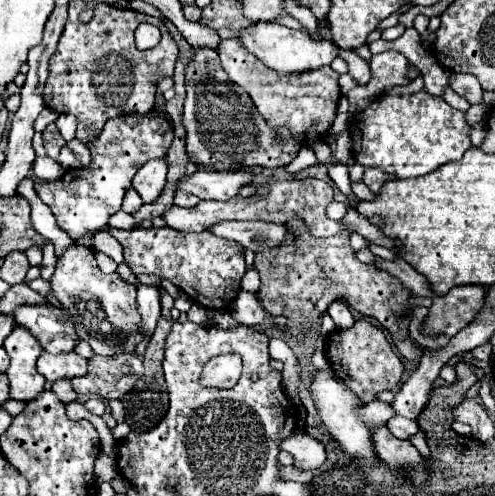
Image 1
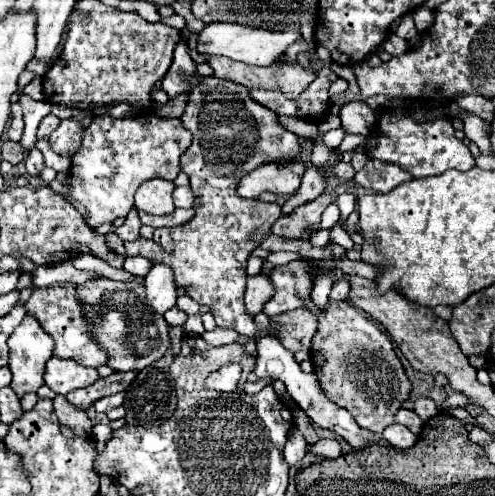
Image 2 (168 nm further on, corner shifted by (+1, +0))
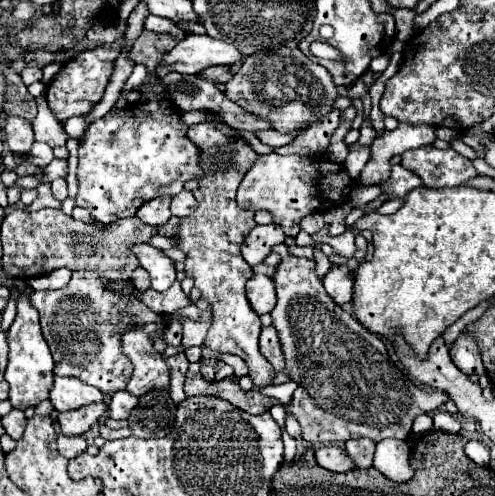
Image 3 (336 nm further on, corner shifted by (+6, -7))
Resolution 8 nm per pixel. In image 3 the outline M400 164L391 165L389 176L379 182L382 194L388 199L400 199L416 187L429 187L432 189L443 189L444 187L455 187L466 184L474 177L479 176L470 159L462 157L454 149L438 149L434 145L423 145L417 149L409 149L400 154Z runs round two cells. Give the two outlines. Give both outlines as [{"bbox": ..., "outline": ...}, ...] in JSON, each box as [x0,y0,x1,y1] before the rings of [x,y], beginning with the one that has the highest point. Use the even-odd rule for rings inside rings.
[{"bbox":[400,145,479,189],"outline":[[[423,145],[404,151],[400,159],[404,169],[418,175],[423,186],[432,189],[463,185],[479,176],[470,159],[451,148],[442,150],[434,145]]]},{"bbox":[379,164,423,199],"outline":[[[400,164],[391,165],[389,176],[379,182],[382,194],[388,199],[400,199],[416,187],[423,186],[423,181],[412,171],[408,171]]]}]

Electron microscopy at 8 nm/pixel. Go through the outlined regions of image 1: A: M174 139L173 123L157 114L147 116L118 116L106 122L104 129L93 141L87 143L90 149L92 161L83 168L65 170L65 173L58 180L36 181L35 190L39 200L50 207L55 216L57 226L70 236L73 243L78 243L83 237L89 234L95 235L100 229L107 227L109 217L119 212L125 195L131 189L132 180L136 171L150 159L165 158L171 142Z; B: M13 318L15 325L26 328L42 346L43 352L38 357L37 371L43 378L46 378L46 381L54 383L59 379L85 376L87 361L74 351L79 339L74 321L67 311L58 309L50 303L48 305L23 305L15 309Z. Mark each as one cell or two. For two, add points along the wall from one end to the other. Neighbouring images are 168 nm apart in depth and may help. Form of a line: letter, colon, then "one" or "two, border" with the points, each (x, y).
A: one
B: two, border (43, 351), (46, 350), (51, 353), (73, 351)

